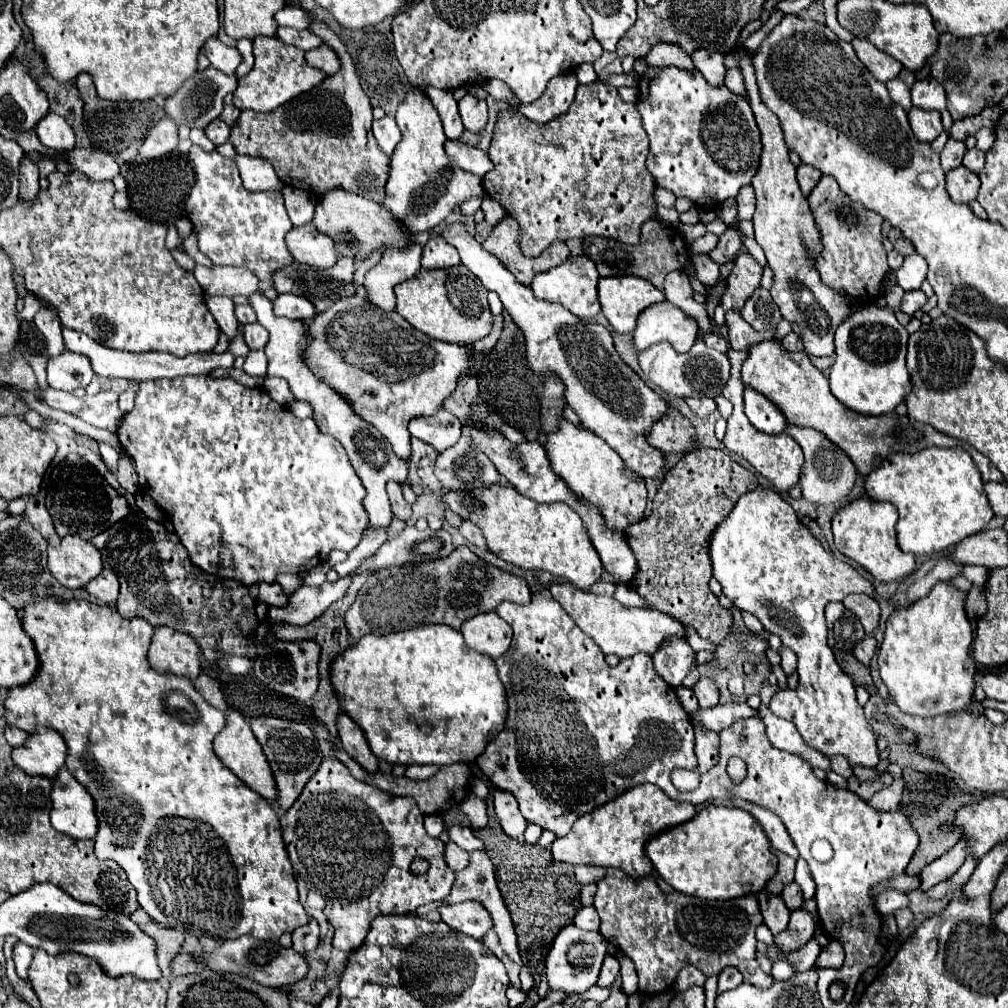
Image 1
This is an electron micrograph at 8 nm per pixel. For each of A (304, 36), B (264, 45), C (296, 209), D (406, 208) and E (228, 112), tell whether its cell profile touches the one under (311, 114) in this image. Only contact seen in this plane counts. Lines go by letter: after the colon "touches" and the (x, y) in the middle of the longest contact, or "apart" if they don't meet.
A: touches (315, 34)
B: touches (285, 102)
C: touches (294, 187)
D: touches (386, 180)
E: touches (236, 119)

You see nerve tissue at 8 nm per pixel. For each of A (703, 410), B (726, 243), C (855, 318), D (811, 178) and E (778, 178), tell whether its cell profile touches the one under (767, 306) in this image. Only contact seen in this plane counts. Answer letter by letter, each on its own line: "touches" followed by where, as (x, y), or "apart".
A: apart
B: apart
C: apart
D: apart
E: touches (775, 303)

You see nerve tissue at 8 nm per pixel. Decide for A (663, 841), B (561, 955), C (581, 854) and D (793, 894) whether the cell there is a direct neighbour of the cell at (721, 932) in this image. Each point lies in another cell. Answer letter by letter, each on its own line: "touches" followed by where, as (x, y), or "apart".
A: touches (714, 899)
B: touches (604, 938)
C: touches (627, 873)
D: apart

